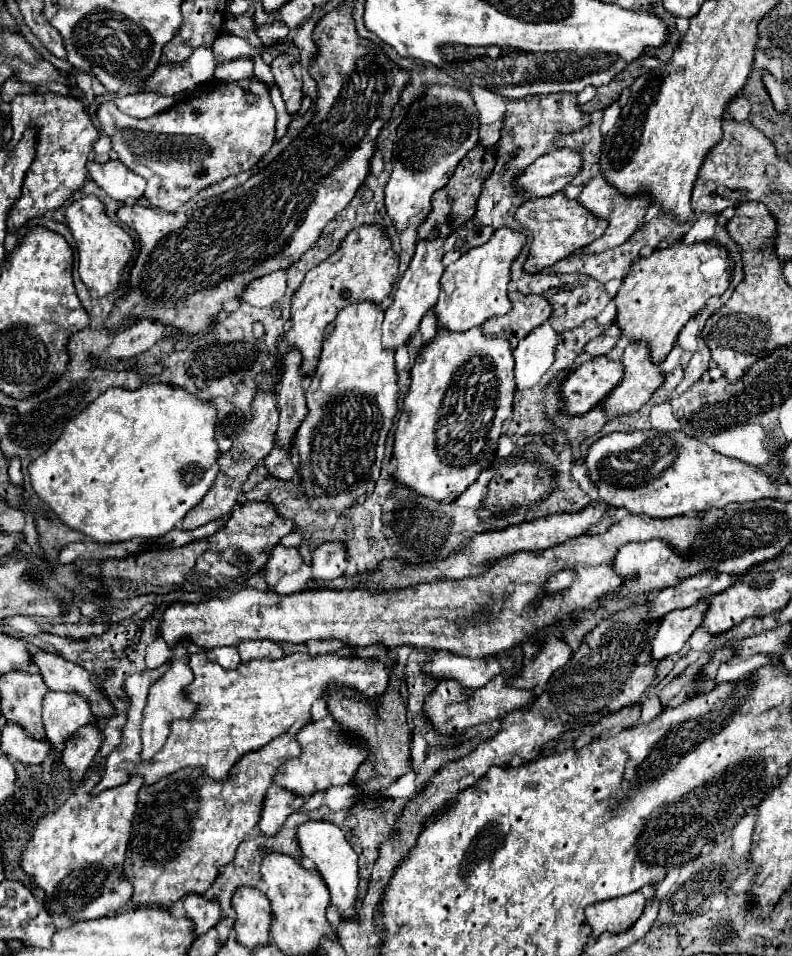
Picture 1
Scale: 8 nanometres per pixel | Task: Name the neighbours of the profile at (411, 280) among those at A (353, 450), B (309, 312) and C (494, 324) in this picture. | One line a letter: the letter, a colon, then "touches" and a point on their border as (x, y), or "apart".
A: touches (381, 333)
B: touches (395, 286)
C: apart

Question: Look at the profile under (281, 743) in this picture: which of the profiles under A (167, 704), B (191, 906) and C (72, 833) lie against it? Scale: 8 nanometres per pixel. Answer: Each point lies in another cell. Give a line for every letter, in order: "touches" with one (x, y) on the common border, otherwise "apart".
A: apart
B: touches (194, 893)
C: touches (128, 844)

